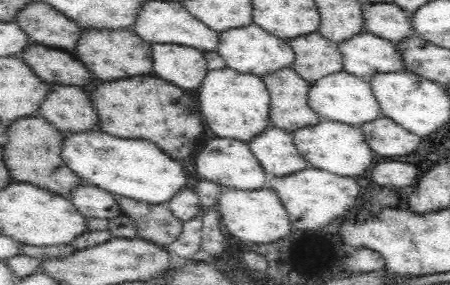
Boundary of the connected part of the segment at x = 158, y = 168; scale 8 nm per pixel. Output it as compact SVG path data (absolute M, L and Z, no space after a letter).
M90 129L80 133L64 133L60 161L82 183L88 182L88 185L94 185L112 195L126 196L147 204L165 204L188 183L188 176L182 166L168 158L152 142L118 140L104 132L92 132Z

